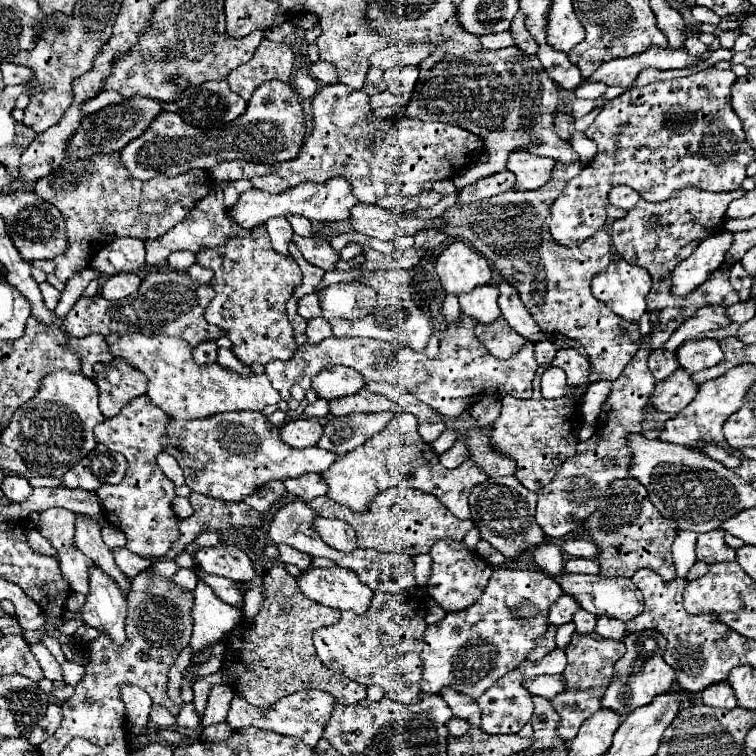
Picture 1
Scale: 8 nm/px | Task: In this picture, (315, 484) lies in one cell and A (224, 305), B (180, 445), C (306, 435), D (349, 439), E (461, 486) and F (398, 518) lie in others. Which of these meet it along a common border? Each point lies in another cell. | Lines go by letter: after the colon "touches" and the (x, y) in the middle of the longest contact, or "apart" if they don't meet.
A: apart
B: touches (302, 474)
C: apart
D: apart
E: touches (323, 482)
F: touches (316, 497)

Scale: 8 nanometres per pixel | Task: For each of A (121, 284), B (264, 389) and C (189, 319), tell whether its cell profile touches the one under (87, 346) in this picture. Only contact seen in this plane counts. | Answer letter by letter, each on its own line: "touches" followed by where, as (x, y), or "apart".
A: apart
B: touches (110, 352)
C: touches (87, 334)

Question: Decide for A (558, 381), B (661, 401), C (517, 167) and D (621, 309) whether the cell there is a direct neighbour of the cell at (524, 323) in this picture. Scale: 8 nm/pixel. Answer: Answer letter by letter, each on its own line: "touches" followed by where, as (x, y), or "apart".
A: apart
B: apart
C: apart
D: apart

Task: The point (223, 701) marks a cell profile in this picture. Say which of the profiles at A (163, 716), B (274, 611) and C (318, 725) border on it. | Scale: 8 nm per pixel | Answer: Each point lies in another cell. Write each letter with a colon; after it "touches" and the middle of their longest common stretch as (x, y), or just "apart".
A: apart
B: touches (210, 690)
C: touches (230, 706)

